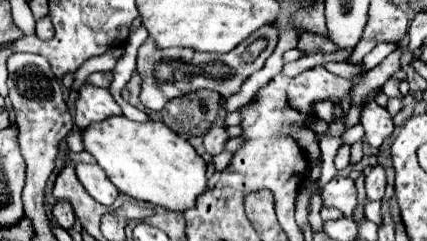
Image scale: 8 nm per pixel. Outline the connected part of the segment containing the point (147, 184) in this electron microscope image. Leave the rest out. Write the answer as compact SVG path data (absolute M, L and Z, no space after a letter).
M113 115L81 131L81 139L85 151L95 157L107 175L97 163L75 163L75 171L87 193L103 205L113 205L119 189L137 201L147 201L171 211L185 211L195 205L197 195L207 187L205 161L185 137L173 133L165 123L137 123L125 119L125 115Z

